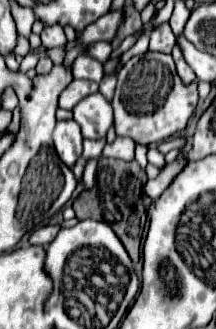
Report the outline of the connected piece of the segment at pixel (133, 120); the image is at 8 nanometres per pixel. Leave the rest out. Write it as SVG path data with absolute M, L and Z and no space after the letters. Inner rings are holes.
M148 50L146 54L134 56L130 58L120 74L118 74L118 84L116 84L116 94L112 100L114 106L114 122L116 122L116 134L118 136L130 136L132 140L140 142L140 144L156 144L162 142L166 138L170 138L176 132L182 132L190 120L190 116L194 114L198 104L198 82L190 82L190 86L186 86L180 78L178 72L174 70L174 60L170 54L162 54L162 52L152 52Z

